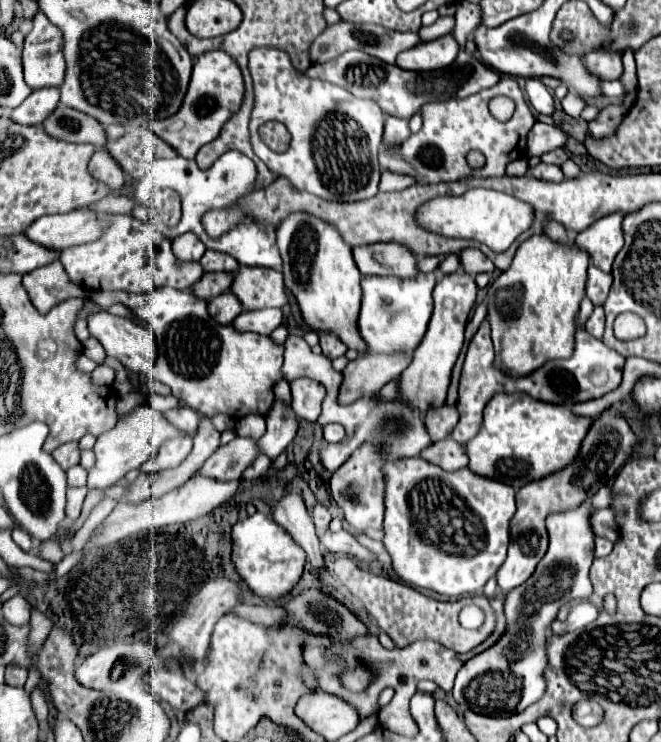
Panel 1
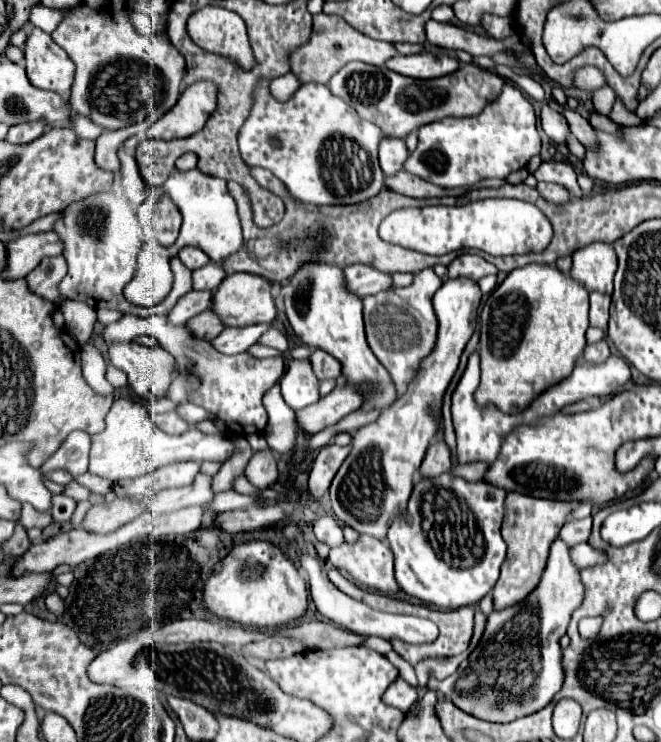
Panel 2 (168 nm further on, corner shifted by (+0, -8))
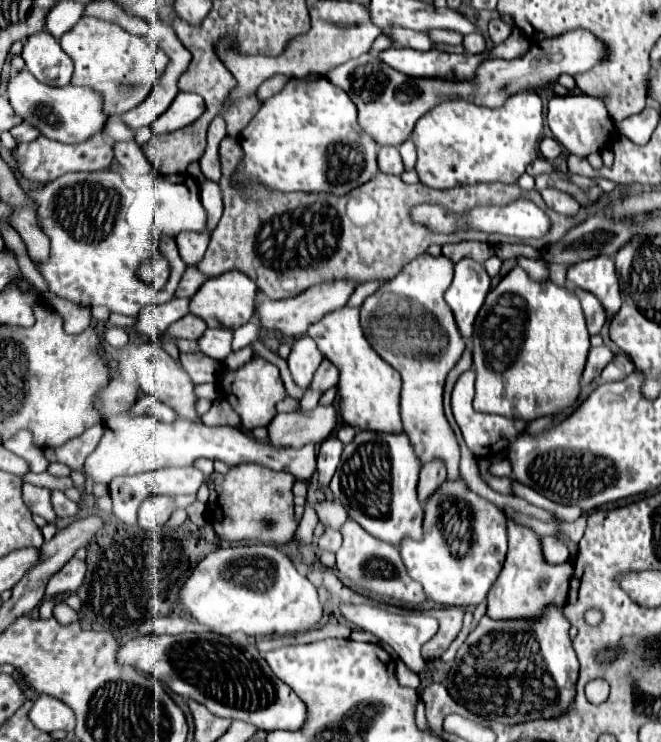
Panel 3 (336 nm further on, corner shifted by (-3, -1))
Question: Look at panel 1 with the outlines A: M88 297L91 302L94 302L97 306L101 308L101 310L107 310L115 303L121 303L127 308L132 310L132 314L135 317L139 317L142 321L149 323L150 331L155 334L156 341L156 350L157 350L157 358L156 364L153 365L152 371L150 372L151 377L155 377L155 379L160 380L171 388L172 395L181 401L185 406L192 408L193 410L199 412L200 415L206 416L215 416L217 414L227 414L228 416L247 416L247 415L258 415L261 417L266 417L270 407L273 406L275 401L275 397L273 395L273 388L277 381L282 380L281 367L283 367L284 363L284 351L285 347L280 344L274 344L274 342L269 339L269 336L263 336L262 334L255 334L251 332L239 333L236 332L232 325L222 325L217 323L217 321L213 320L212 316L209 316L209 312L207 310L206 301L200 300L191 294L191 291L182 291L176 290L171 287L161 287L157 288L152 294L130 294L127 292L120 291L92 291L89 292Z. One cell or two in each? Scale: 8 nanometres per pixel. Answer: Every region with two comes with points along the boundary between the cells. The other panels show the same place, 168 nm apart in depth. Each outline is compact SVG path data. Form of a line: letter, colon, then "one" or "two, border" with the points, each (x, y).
A: one

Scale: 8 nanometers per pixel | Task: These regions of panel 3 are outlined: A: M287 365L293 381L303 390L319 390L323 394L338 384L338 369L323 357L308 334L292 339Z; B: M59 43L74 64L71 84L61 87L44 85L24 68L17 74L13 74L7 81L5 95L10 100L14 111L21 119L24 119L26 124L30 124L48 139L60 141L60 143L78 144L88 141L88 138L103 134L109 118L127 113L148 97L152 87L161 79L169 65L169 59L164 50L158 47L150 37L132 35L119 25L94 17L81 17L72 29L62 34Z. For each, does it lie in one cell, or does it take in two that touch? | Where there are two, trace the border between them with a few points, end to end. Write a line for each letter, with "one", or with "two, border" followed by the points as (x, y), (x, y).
A: two, border (325, 358), (314, 371), (310, 383), (306, 387), (307, 389)
B: two, border (71, 83), (87, 85), (96, 90), (102, 98), (103, 110), (109, 117)

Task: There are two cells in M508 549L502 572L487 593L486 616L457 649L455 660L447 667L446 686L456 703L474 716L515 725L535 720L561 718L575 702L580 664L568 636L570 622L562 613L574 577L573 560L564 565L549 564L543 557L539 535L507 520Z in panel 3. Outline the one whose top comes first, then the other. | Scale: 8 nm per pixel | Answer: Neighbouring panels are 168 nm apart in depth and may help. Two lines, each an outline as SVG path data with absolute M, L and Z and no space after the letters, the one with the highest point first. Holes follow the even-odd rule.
M507 520L507 538L509 544L502 572L487 593L486 616L503 621L537 621L549 607L562 609L574 577L573 560L564 565L549 564L543 557L539 535L512 520Z
M549 607L545 616L537 618L537 621L503 621L483 616L457 649L455 660L447 667L445 684L450 697L474 716L505 725L563 717L575 702L580 670L577 655L568 636L570 628L570 622L564 617L562 609L555 607Z

